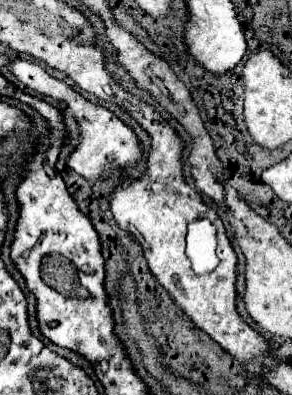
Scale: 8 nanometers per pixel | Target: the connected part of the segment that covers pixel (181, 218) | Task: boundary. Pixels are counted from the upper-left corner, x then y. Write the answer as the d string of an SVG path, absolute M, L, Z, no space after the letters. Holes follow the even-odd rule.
M142 102L142 108L134 108L132 116L148 134L150 134L150 152L148 152L148 168L146 172L132 182L118 184L108 196L110 212L116 224L126 230L132 240L142 246L150 272L156 276L158 284L166 288L170 298L190 316L190 320L204 330L212 340L216 340L224 350L236 356L242 362L250 362L254 358L262 358L268 350L268 344L260 334L256 334L248 324L242 322L236 312L236 254L232 250L230 240L226 238L222 226L216 232L216 254L220 264L206 276L194 274L190 262L186 258L186 224L192 218L200 218L206 214L206 204L200 194L192 190L182 178L182 140L176 132L160 118L160 114ZM178 178L178 186L176 186Z

